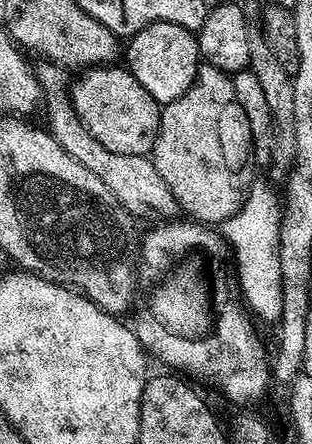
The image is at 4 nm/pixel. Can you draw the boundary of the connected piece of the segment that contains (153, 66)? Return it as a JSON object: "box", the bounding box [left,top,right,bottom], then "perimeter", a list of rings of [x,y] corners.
{"box":[126,20,200,105],"perimeter":[[[161,20],[144,26],[135,36],[129,37],[127,44],[130,44],[126,48],[128,69],[159,105],[170,104],[192,86],[198,73],[200,53],[198,37],[191,29]]]}

